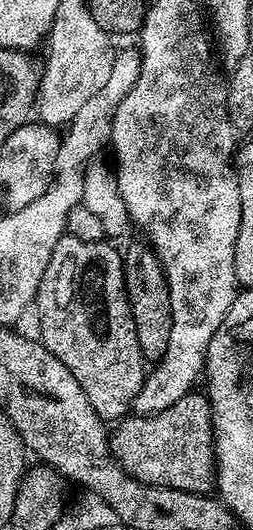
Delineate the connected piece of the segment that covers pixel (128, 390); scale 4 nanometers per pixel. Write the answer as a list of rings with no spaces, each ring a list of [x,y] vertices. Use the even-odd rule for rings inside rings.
[[[62,235],[60,241],[56,241],[56,249],[52,249],[52,257],[48,257],[48,269],[44,269],[44,277],[40,277],[36,300],[40,342],[72,371],[92,409],[103,421],[121,420],[133,408],[136,393],[140,393],[148,374],[148,363],[142,358],[126,296],[123,252],[113,246],[117,247],[110,241],[80,241],[75,235]]]

